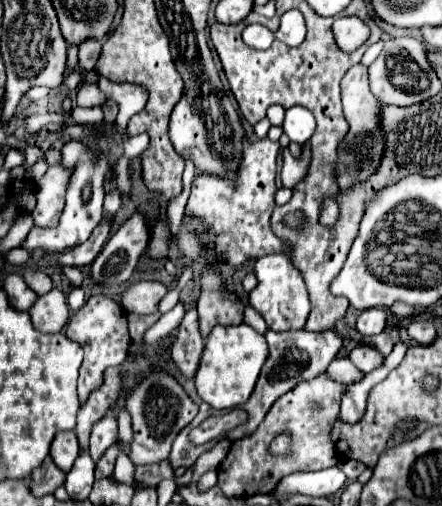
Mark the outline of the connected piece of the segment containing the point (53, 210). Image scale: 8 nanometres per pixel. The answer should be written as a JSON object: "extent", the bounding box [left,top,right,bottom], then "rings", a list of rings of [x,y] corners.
{"extent":[31,165,71,227],"rings":[[[59,165],[49,167],[49,171],[37,181],[37,205],[31,213],[37,227],[55,227],[65,205],[65,191],[69,183],[71,169]]]}

